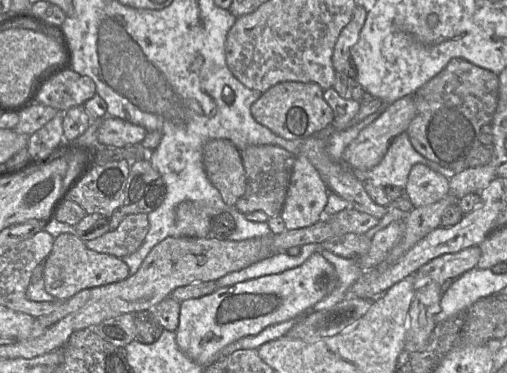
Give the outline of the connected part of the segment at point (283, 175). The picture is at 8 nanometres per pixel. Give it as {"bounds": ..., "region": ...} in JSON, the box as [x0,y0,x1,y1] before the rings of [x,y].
{"bounds":[235,145,296,217],"region":[[[250,145],[240,150],[246,173],[246,190],[235,207],[243,214],[262,211],[268,217],[279,216],[287,195],[296,155],[275,145]]]}

